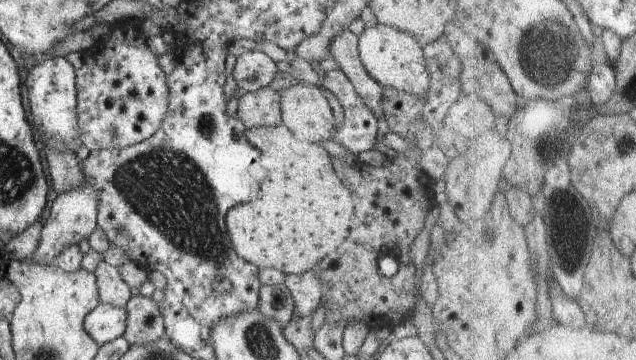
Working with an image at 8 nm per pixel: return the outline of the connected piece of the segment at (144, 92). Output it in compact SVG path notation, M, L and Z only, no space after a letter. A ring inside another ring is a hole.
M126 23L123 28L112 28L109 38L106 40L97 40L95 44L82 51L82 64L81 68L76 70L76 109L78 114L78 125L81 129L81 142L82 146L88 148L90 151L98 151L103 149L120 149L136 145L143 142L148 138L151 138L161 126L163 119L167 116L168 106L170 103L168 84L166 83L166 75L161 69L157 58L159 55L155 55L149 45L147 45L148 37L140 31L139 26L132 23Z

